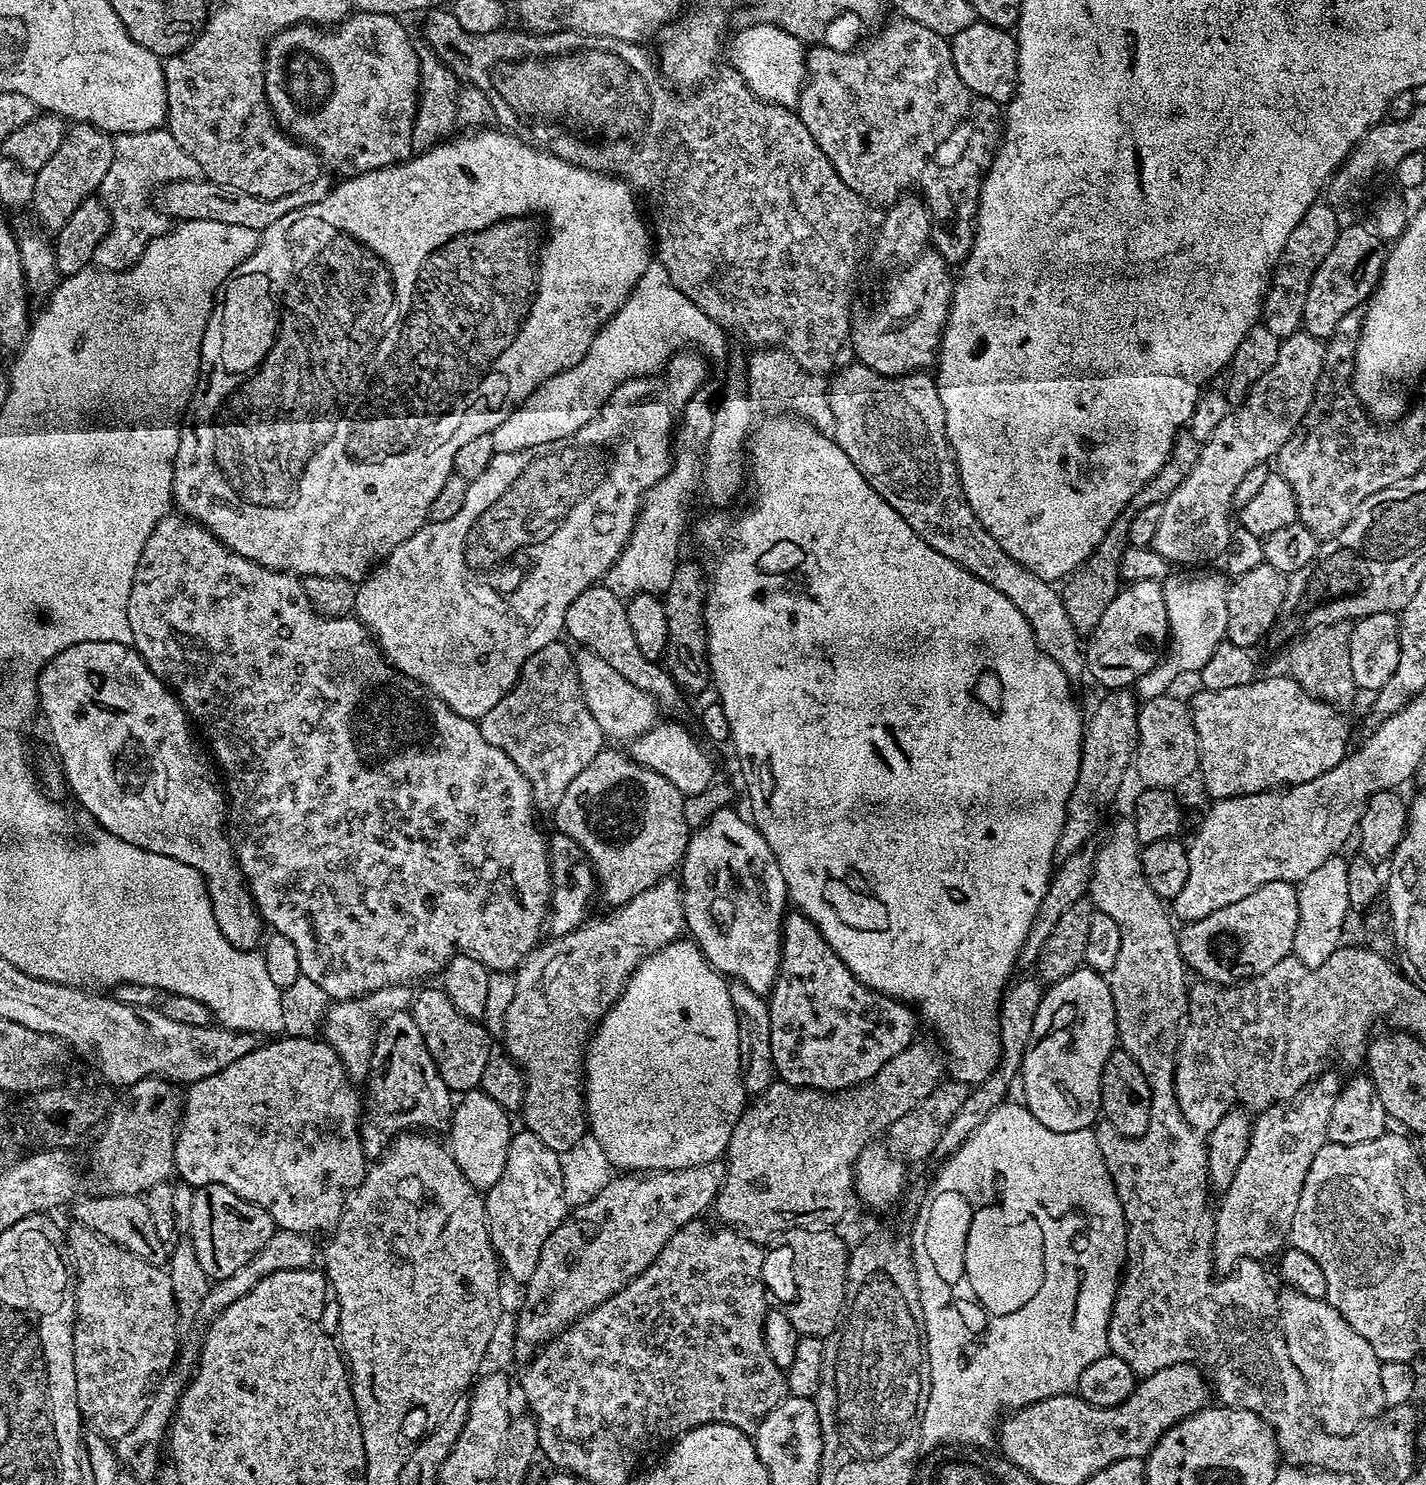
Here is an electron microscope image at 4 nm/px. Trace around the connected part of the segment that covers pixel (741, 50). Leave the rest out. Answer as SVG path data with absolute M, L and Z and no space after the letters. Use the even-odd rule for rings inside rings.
M753 24L739 31L732 40L731 67L744 79L748 89L770 104L799 105L800 90L804 86L805 45L775 24Z

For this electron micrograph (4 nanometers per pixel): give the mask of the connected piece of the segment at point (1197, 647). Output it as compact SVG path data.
M1176 570L1162 581L1170 639L1162 659L1150 671L1136 679L1134 692L1141 701L1165 695L1170 682L1178 674L1187 671L1200 673L1210 654L1214 654L1214 650L1225 643L1227 592L1230 584L1219 571L1204 571L1208 570Z

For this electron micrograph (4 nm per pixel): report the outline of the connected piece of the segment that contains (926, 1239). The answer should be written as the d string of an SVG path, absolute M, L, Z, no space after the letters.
M1005 1102L993 1110L957 1152L939 1165L940 1173L932 1184L932 1193L921 1206L920 1213L916 1216L916 1225L910 1231L912 1261L916 1267L916 1281L922 1302L924 1339L932 1383L920 1427L920 1442L925 1449L971 1446L981 1450L991 1440L993 1443L997 1439L997 1428L1005 1414L1051 1396L1069 1395L1082 1378L1082 1370L1086 1370L1090 1362L1098 1362L1098 1358L1109 1355L1108 1323L1128 1258L1128 1223L1124 1221L1122 1202L1118 1198L1112 1174L1108 1171L1096 1137L1097 1133L1092 1128L1074 1130L1073 1133L1050 1130L1042 1126L1042 1122L1038 1122L1038 1118L1034 1118L1034 1114L1030 1114L1023 1103Z

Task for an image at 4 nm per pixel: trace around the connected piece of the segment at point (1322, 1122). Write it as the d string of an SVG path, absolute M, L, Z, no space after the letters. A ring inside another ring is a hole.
M1325 1071L1311 1085L1310 1090L1305 1091L1295 1102L1287 1106L1267 1108L1255 1117L1249 1149L1246 1150L1246 1156L1234 1175L1233 1182L1222 1192L1224 1201L1221 1202L1220 1208L1218 1204L1218 1213L1214 1218L1216 1237L1212 1240L1212 1258L1217 1273L1231 1273L1232 1269L1244 1260L1263 1261L1264 1256L1275 1257L1291 1237L1294 1214L1298 1210L1310 1162L1314 1162L1314 1154L1318 1154L1318 1150L1322 1150L1322 1146L1329 1143L1328 1123L1331 1120L1332 1108L1341 1092L1341 1078L1339 1080L1334 1073L1327 1072Z

